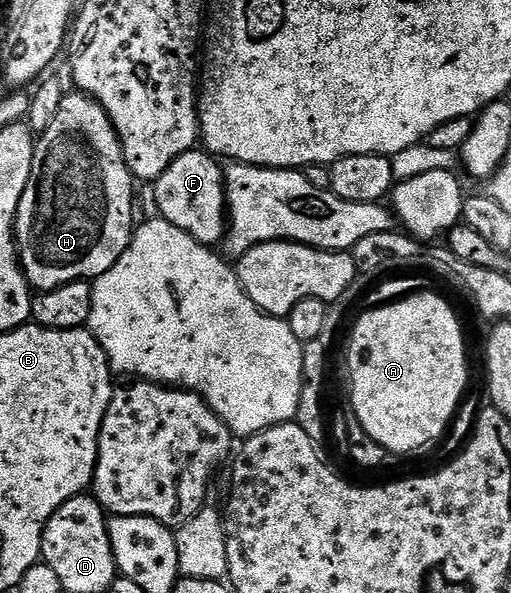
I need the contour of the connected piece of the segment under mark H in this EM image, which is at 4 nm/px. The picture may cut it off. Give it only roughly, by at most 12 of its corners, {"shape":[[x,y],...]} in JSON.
{"shape":[[96,98],[62,99],[16,212],[33,290],[91,282],[134,232]]}

